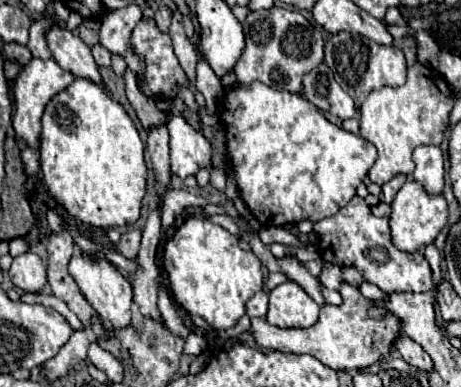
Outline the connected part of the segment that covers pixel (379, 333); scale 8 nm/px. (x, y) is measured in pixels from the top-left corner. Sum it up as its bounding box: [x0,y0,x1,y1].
[251,283,403,371]

